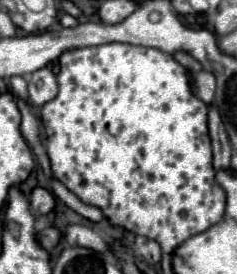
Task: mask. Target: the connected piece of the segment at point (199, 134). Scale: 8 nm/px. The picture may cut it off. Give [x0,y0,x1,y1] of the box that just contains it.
[41,43,219,253]

